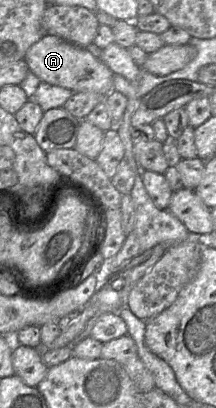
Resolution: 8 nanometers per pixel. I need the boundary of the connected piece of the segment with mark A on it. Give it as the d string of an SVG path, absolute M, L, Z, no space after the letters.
M44 34L27 50L24 60L29 70L41 82L73 92L95 92L108 95L113 91L114 74L98 57L95 57L87 48L73 45L55 35Z

